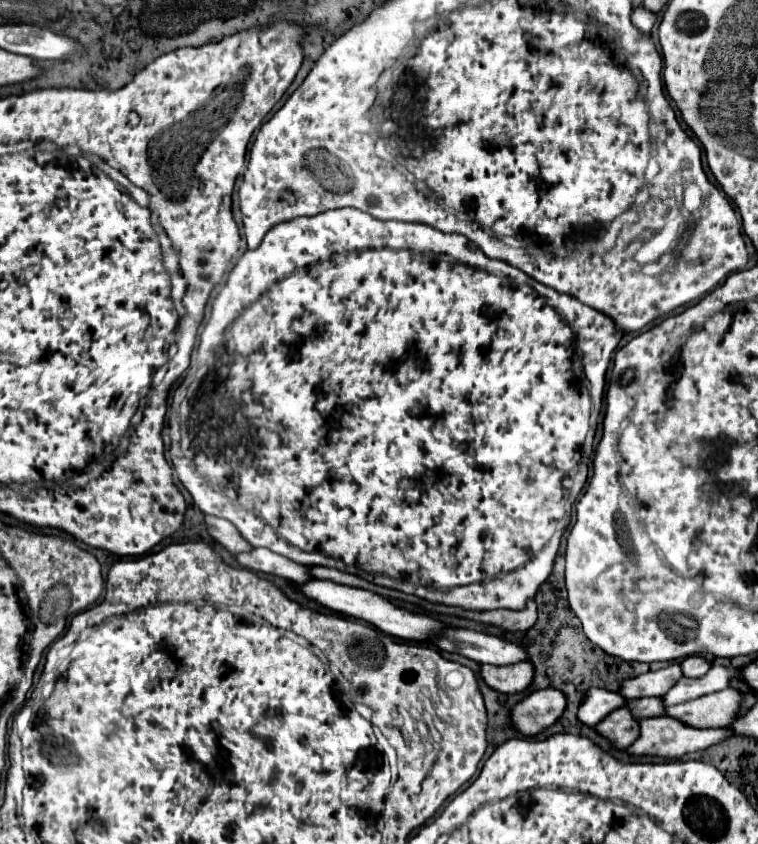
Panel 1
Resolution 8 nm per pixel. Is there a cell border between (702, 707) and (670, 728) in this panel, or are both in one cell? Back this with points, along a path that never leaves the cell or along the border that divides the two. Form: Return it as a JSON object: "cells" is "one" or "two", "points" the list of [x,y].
{"cells":"two","points":[[664,714],[665,716],[676,718],[677,720],[683,721],[683,724],[692,726],[693,728],[707,729],[729,727]]}

